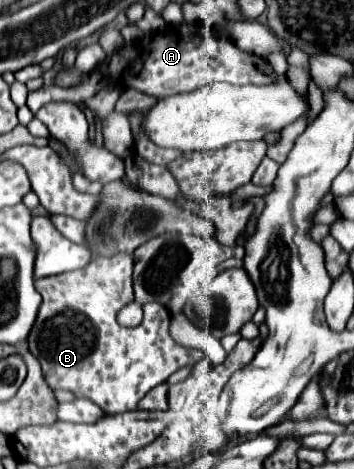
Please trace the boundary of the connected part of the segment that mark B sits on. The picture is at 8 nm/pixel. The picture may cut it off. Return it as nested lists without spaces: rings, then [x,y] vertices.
[[[113,255],[113,257],[99,257],[99,259],[91,259],[91,261],[89,261],[89,263],[87,263],[87,265],[85,265],[85,267],[83,267],[83,269],[77,269],[77,271],[69,271],[69,273],[61,273],[61,275],[55,275],[55,277],[47,277],[47,279],[37,279],[37,281],[35,281],[35,287],[37,287],[37,291],[39,291],[39,293],[41,293],[41,297],[43,297],[43,303],[41,303],[41,307],[39,307],[39,315],[37,315],[37,321],[35,321],[35,325],[33,325],[33,329],[31,329],[31,335],[29,335],[29,339],[27,339],[27,343],[29,343],[29,351],[31,351],[31,353],[33,353],[33,355],[35,355],[35,357],[37,357],[37,359],[39,359],[39,363],[41,363],[41,367],[43,367],[43,375],[45,375],[45,381],[47,381],[47,385],[49,385],[49,387],[51,387],[51,389],[65,389],[65,391],[73,391],[73,393],[75,393],[75,395],[77,395],[77,397],[83,397],[83,399],[91,399],[91,401],[93,401],[93,403],[97,403],[97,405],[99,405],[99,407],[101,407],[101,409],[103,409],[103,411],[105,411],[105,413],[123,413],[123,411],[131,411],[131,409],[135,409],[135,407],[137,407],[137,403],[139,403],[139,401],[141,401],[141,399],[143,399],[143,397],[145,397],[145,395],[147,395],[147,393],[149,393],[149,391],[151,391],[151,389],[153,389],[153,387],[157,387],[157,385],[161,385],[161,383],[165,383],[165,379],[167,379],[167,377],[169,377],[169,375],[171,375],[171,373],[175,373],[175,371],[177,371],[177,369],[181,369],[181,367],[187,367],[187,365],[193,365],[193,363],[195,363],[195,365],[197,365],[197,363],[199,363],[199,361],[201,361],[201,359],[203,359],[203,353],[201,353],[201,351],[197,351],[197,349],[195,349],[195,361],[193,361],[193,351],[189,351],[189,349],[185,349],[185,347],[181,347],[181,345],[177,345],[177,343],[175,343],[175,341],[173,341],[173,339],[171,339],[171,335],[169,335],[169,312],[170,312],[170,314],[177,314],[177,313],[171,313],[171,311],[167,311],[167,309],[165,309],[165,307],[163,307],[163,305],[159,305],[159,303],[145,303],[145,305],[143,305],[143,321],[141,321],[141,325],[137,325],[137,327],[121,327],[121,325],[119,325],[119,323],[117,323],[117,313],[119,313],[119,309],[121,309],[121,307],[125,307],[125,305],[127,305],[127,303],[131,303],[131,301],[133,301],[133,299],[135,299],[135,297],[133,297],[133,281],[131,281],[131,275],[133,275],[133,263],[131,263],[131,255]]]

